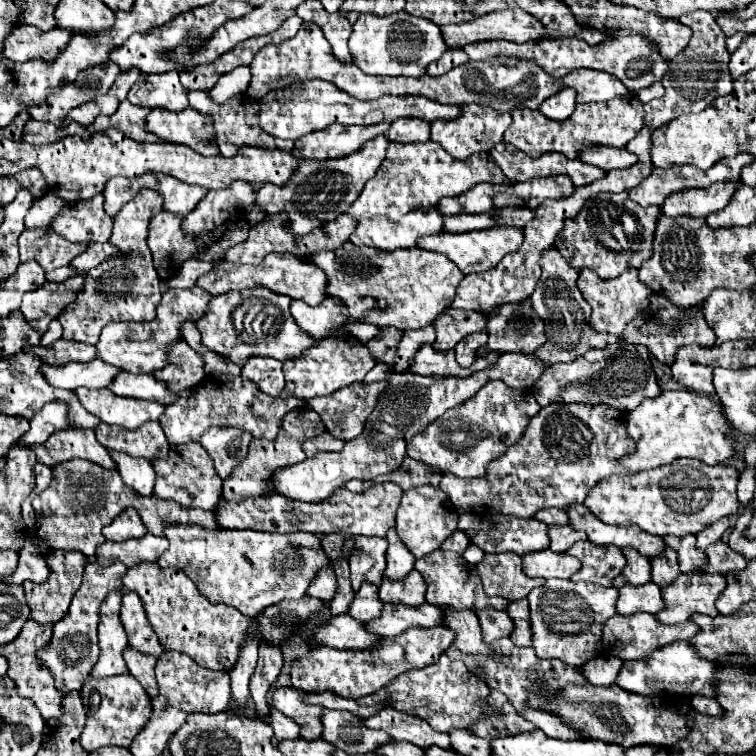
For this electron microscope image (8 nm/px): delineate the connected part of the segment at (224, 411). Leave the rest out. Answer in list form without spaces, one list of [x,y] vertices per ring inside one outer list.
[[[220,375],[210,377],[204,381],[208,385],[200,387],[200,393],[192,399],[178,399],[172,407],[168,407],[160,415],[160,425],[166,433],[166,439],[172,447],[184,445],[190,441],[200,441],[200,435],[208,427],[236,427],[242,431],[252,433],[258,439],[276,439],[282,427],[282,419],[288,411],[294,407],[302,407],[302,399],[280,399],[280,397],[268,397],[264,395],[252,381],[246,381],[242,377],[234,375]]]

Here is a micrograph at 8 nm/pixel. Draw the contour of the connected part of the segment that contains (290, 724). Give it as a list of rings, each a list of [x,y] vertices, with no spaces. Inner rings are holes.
[[[270,707],[270,719],[268,723],[274,729],[274,743],[282,743],[288,739],[300,739],[300,725],[294,723],[292,719],[288,719],[286,715],[282,715],[280,711],[276,711],[274,707]]]

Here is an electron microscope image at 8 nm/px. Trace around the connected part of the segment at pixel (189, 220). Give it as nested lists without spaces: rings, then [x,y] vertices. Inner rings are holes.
[[[236,181],[228,189],[208,191],[206,197],[196,205],[196,209],[182,219],[182,231],[190,235],[200,235],[224,227],[242,207],[252,205],[256,193],[250,183]]]

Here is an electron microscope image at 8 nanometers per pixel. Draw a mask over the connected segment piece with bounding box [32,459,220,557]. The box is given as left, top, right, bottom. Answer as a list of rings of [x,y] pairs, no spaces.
[[[72,459],[68,463],[56,465],[50,487],[32,499],[32,507],[36,511],[36,525],[38,525],[36,533],[48,547],[66,549],[66,551],[76,549],[88,557],[92,557],[96,553],[96,547],[100,547],[102,543],[100,529],[108,525],[110,519],[114,519],[126,507],[134,507],[140,513],[146,529],[154,535],[162,535],[168,523],[182,523],[182,525],[194,523],[208,531],[220,529],[212,515],[214,511],[186,509],[172,501],[160,501],[160,499],[152,503],[152,499],[140,497],[136,495],[136,491],[126,487],[118,473],[88,463],[86,459]]]

